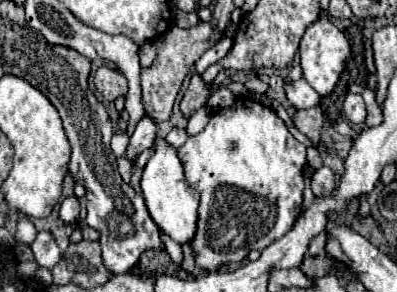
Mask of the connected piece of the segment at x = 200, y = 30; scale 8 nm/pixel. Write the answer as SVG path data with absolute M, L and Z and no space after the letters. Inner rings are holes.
M202 22L190 30L178 28L178 26L170 26L168 34L164 32L158 38L158 54L156 60L152 62L152 66L142 68L140 70L140 80L142 80L142 104L146 108L146 114L152 116L156 122L166 122L172 114L172 106L174 100L182 88L182 82L186 78L186 74L190 72L190 68L194 66L194 62L210 48L214 46L214 42L218 42L222 36L234 36L236 32L236 24L232 24L232 28L228 28L224 34L214 30L208 22Z

